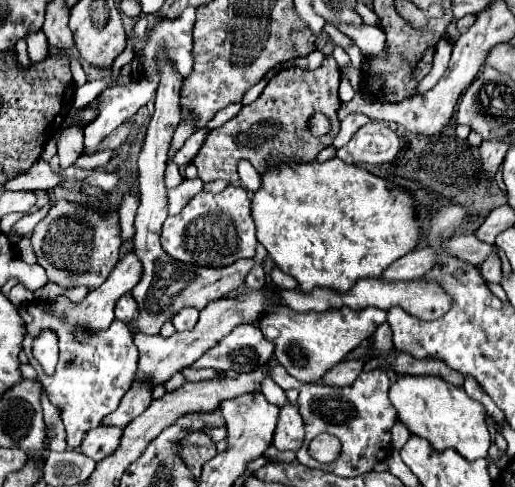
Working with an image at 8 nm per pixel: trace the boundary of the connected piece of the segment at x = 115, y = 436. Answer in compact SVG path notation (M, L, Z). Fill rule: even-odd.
M117 426L91 428L91 432L87 432L87 436L83 436L83 444L79 446L79 450L85 456L89 456L95 462L99 462L119 446L121 434L123 434L123 430L117 428Z

